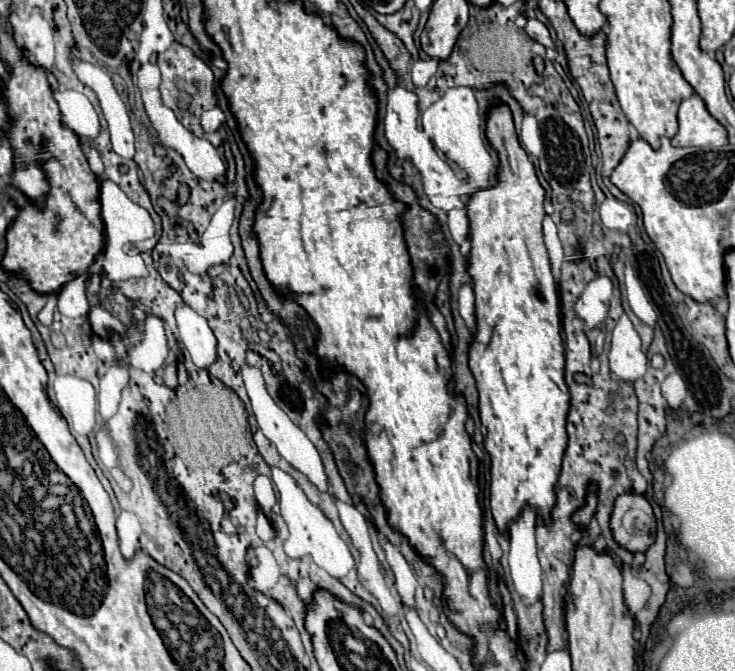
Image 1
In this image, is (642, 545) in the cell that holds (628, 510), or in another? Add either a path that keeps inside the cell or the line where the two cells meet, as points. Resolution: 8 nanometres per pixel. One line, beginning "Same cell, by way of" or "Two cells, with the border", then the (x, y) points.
Same cell, by way of (628, 528)

